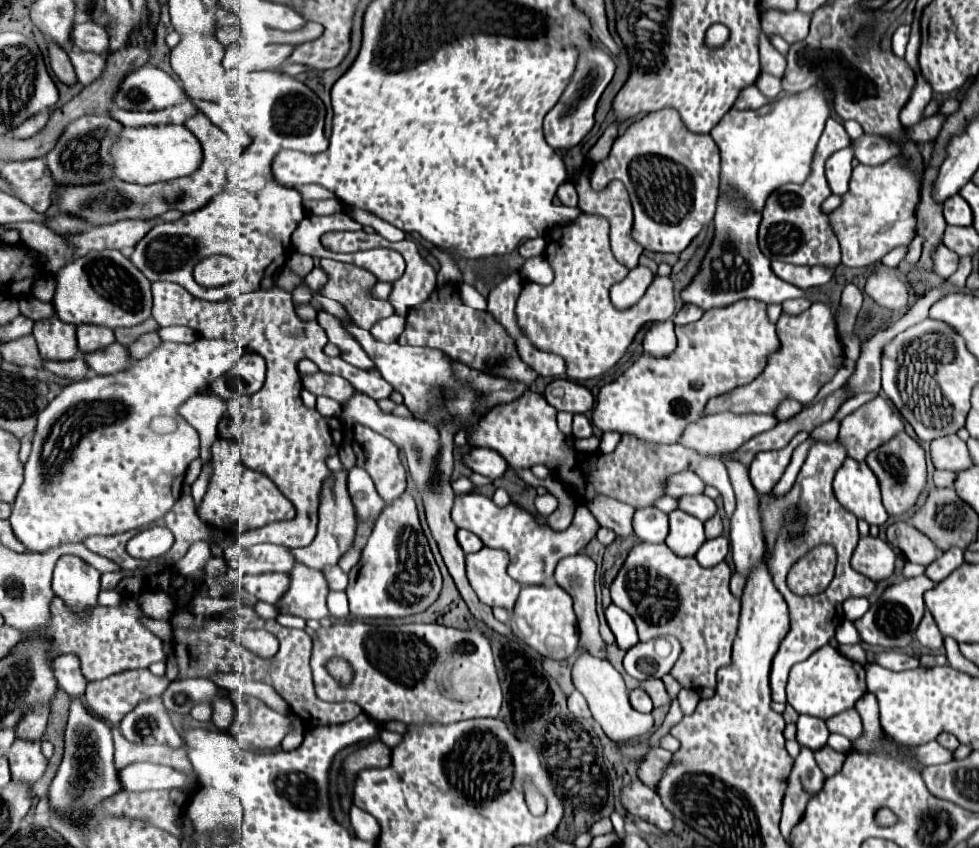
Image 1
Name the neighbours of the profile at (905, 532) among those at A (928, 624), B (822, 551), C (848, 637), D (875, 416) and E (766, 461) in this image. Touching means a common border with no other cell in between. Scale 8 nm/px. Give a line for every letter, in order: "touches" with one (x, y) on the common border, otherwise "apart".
A: apart
B: apart
C: apart
D: apart
E: apart

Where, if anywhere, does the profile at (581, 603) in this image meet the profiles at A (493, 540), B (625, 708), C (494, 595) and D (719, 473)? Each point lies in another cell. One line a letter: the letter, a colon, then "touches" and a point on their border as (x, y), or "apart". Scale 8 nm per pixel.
A: touches (561, 559)
B: touches (594, 656)
C: apart
D: apart

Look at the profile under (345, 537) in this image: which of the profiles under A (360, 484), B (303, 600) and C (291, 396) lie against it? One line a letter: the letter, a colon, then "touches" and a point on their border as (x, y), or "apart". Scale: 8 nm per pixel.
A: touches (349, 493)
B: touches (308, 566)
C: touches (317, 516)

